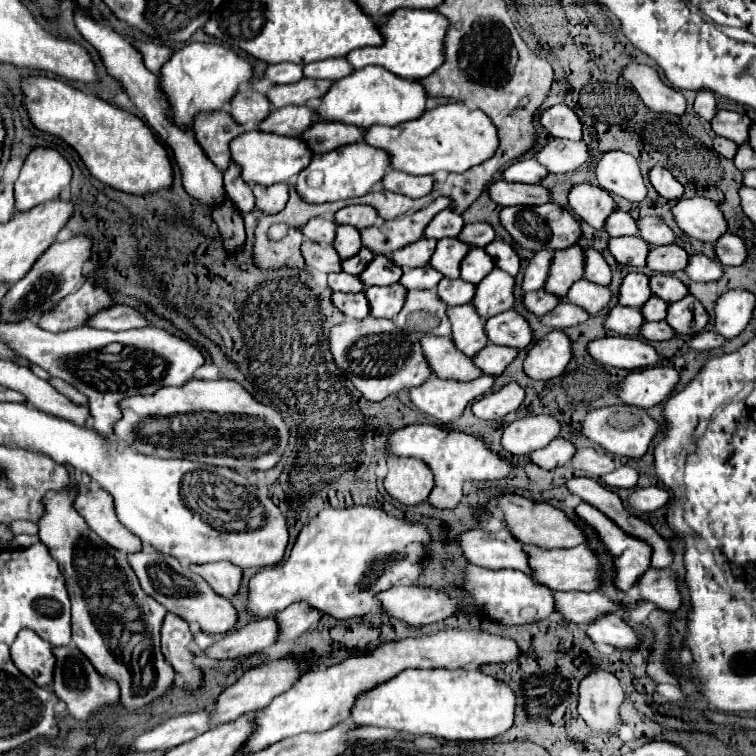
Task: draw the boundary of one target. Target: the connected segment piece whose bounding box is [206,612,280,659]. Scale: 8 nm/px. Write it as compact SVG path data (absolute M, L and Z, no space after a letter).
M272 612L266 619L252 621L246 627L218 639L210 649L206 649L206 655L216 659L236 659L272 647L280 637L280 625L275 619L277 613Z

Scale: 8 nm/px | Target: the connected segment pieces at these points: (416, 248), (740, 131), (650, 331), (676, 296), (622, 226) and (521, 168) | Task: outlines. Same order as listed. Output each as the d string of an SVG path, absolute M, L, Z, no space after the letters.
M420 237L418 241L406 245L404 249L398 249L392 253L392 261L400 265L402 269L412 269L412 267L424 267L430 263L430 257L436 249L436 239Z
M718 111L716 119L712 119L712 129L716 135L732 139L738 145L748 143L748 133L750 133L750 117L736 113L736 111Z
M662 321L662 323L646 323L642 329L642 337L648 341L668 341L678 335L666 321Z
M656 273L656 275L650 277L650 285L652 285L652 293L658 295L660 299L664 299L666 303L674 303L674 301L680 301L686 295L690 295L688 287L672 275Z
M616 211L616 213L612 213L612 217L608 217L606 231L610 233L610 237L636 235L636 233L638 233L638 221L636 221L630 213Z
M524 159L510 165L502 177L514 183L540 183L546 175L548 175L548 169L544 169L542 163L538 163L536 159Z

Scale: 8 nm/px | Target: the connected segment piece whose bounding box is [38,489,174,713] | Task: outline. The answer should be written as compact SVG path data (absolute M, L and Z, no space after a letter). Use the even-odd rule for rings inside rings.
M76 489L50 491L44 495L44 515L38 521L38 537L44 545L48 545L52 557L56 557L66 579L66 589L72 603L72 643L90 659L90 663L102 677L118 683L124 709L134 713L160 699L174 685L174 669L164 661L164 655L160 653L160 627L166 609L144 593L126 555L118 549L112 549L96 533L92 533L84 517L74 509L76 495Z

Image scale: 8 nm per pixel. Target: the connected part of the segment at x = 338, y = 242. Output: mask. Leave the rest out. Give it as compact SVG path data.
M338 225L336 239L334 239L334 247L336 247L340 259L354 257L362 249L360 231L356 227L352 227L352 225Z

